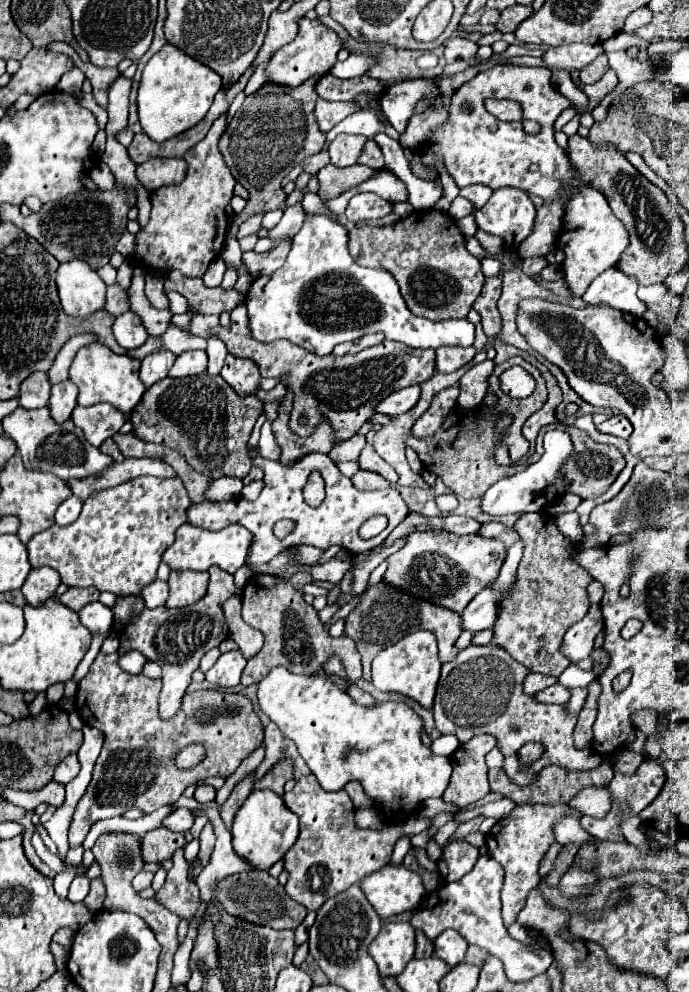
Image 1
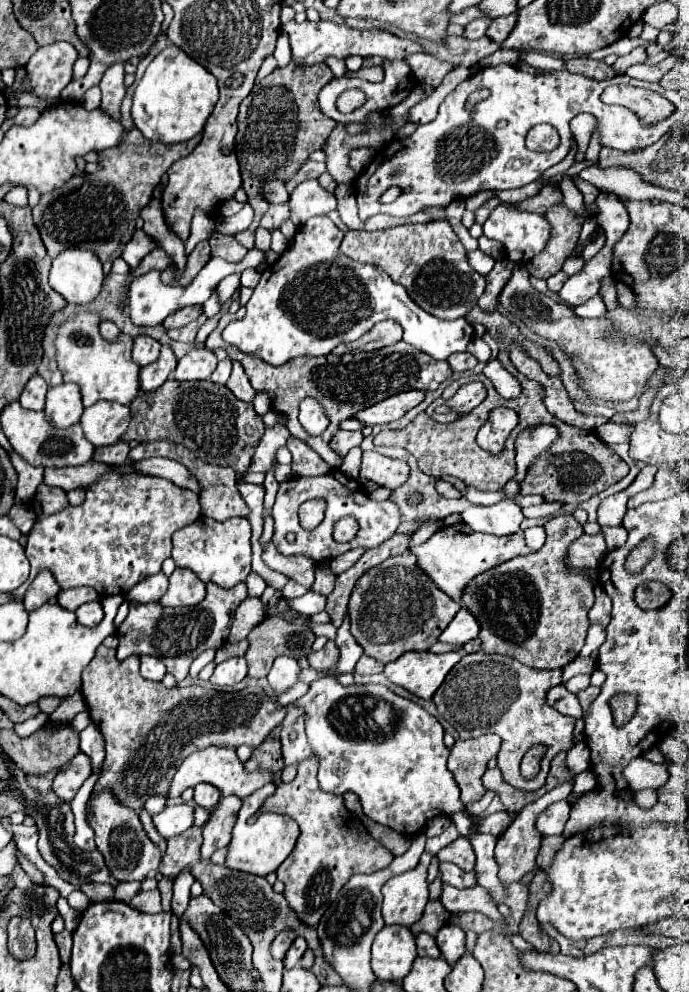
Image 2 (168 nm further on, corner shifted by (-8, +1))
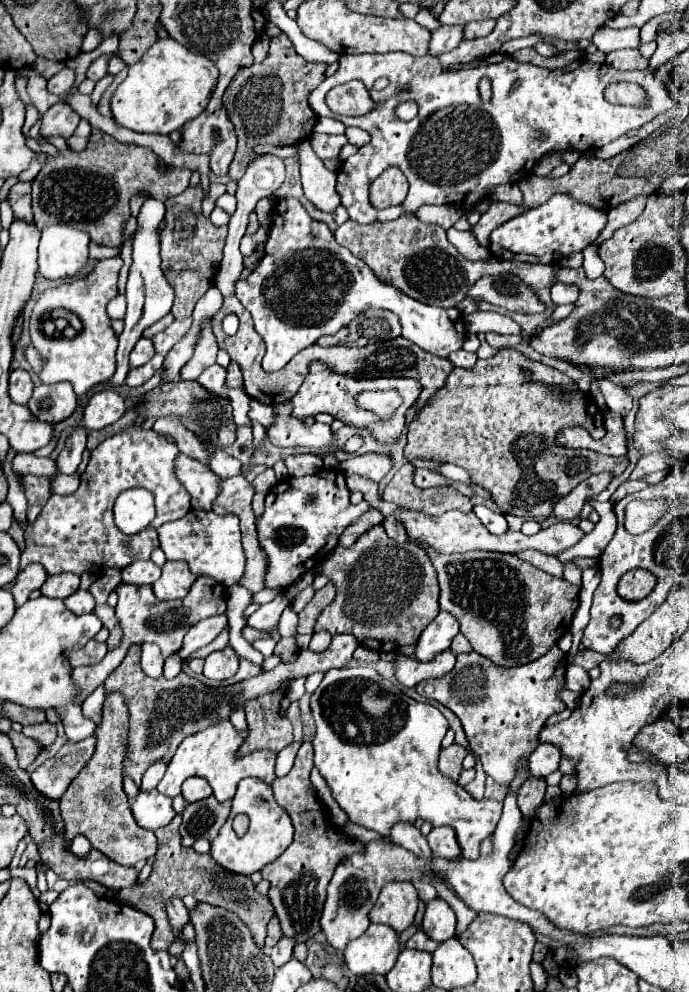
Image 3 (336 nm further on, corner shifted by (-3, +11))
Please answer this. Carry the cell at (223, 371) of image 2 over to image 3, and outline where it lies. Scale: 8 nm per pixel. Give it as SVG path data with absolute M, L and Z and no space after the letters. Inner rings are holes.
M213 364L209 366L199 378L197 378L207 390L215 392L215 394L225 394L225 388L223 388L223 382L225 382L225 368L219 366L219 364Z

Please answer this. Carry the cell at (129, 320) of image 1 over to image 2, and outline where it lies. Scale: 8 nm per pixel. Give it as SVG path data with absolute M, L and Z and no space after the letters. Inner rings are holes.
M138 336L134 338L134 346L132 346L132 360L138 366L148 366L154 362L154 358L158 358L160 354L160 344L148 336Z

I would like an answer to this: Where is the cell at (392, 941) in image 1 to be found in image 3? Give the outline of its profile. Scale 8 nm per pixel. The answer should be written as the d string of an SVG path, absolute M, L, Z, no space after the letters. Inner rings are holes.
M371 924L363 936L345 948L343 958L351 974L387 974L399 952L399 934L385 924Z

